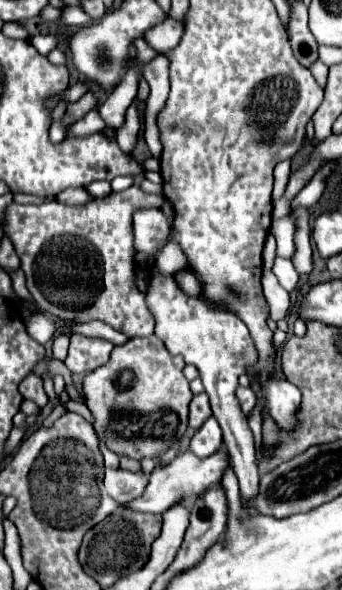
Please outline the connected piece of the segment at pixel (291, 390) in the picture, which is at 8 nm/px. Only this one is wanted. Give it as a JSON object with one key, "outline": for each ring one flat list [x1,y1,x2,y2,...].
{"outline":[[270,376,262,384,262,392,266,396,268,414,276,420,276,424,292,430,296,426,294,414,300,404,300,390,292,382,288,382,286,378]]}

